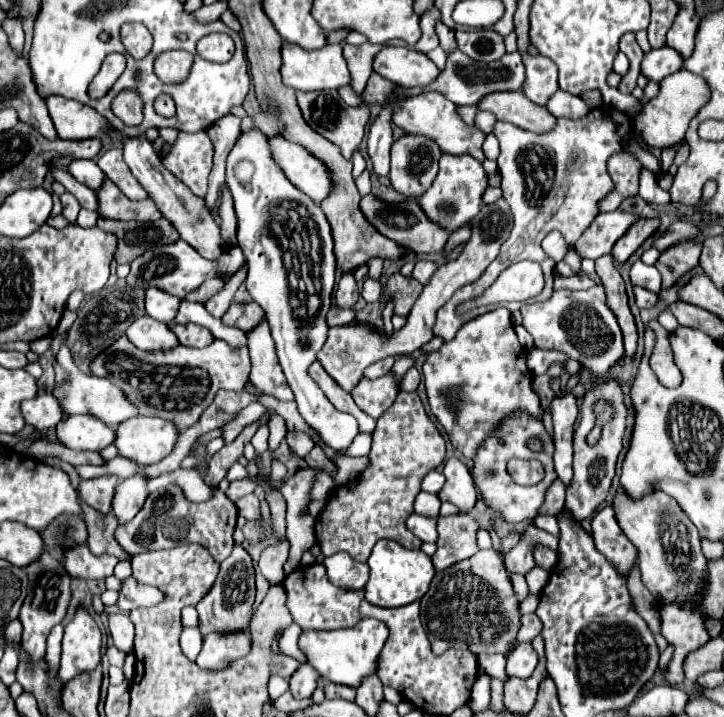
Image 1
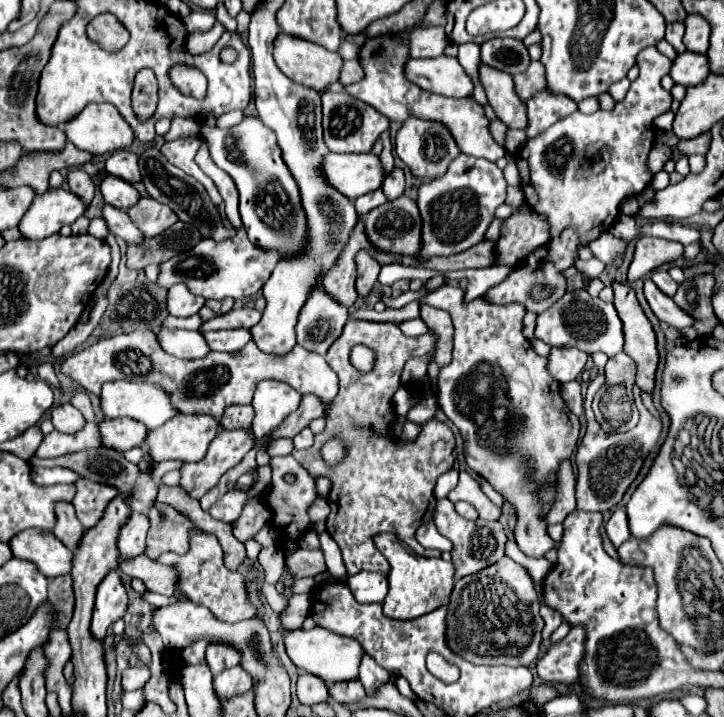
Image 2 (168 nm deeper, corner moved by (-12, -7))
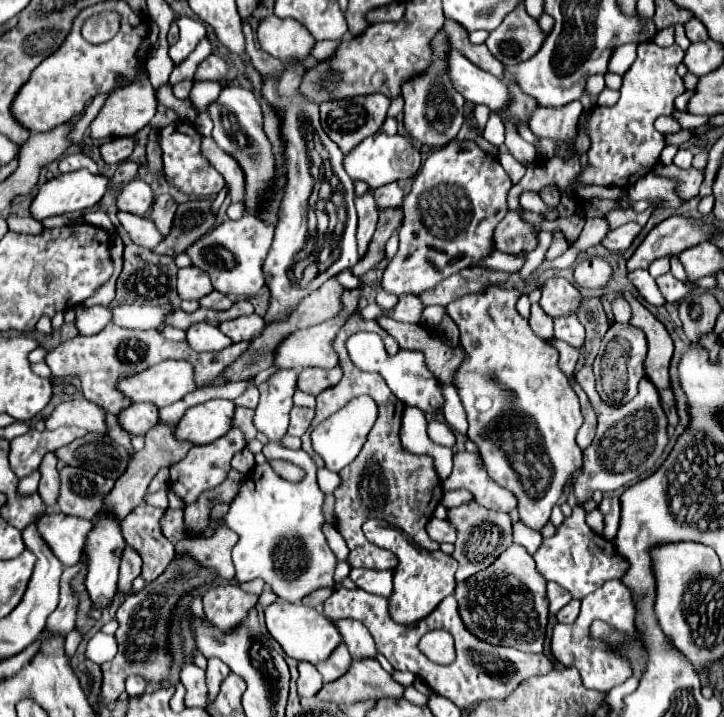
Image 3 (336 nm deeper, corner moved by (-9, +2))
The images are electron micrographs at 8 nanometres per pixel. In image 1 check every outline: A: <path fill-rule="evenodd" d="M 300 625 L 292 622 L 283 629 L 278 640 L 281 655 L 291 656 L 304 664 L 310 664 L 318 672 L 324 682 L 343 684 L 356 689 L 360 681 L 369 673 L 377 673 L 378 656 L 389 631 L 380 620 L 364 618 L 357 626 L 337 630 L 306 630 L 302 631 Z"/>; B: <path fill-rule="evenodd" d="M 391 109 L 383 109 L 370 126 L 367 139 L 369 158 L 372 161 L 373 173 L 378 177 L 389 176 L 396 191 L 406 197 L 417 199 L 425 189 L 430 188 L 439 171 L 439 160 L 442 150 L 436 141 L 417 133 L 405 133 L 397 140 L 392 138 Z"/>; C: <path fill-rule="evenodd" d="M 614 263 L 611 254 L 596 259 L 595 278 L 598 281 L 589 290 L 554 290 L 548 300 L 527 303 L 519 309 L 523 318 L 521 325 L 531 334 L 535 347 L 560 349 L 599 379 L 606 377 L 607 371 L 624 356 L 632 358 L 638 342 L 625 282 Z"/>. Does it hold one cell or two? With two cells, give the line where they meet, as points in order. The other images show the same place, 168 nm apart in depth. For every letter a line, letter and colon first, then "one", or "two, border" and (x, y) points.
A: two, border (302, 631), (298, 635), (296, 644), (307, 659), (307, 663)
B: two, border (394, 140), (390, 147), (389, 175)
C: two, border (597, 281), (603, 288), (605, 302), (614, 314), (621, 331), (623, 353), (625, 355)

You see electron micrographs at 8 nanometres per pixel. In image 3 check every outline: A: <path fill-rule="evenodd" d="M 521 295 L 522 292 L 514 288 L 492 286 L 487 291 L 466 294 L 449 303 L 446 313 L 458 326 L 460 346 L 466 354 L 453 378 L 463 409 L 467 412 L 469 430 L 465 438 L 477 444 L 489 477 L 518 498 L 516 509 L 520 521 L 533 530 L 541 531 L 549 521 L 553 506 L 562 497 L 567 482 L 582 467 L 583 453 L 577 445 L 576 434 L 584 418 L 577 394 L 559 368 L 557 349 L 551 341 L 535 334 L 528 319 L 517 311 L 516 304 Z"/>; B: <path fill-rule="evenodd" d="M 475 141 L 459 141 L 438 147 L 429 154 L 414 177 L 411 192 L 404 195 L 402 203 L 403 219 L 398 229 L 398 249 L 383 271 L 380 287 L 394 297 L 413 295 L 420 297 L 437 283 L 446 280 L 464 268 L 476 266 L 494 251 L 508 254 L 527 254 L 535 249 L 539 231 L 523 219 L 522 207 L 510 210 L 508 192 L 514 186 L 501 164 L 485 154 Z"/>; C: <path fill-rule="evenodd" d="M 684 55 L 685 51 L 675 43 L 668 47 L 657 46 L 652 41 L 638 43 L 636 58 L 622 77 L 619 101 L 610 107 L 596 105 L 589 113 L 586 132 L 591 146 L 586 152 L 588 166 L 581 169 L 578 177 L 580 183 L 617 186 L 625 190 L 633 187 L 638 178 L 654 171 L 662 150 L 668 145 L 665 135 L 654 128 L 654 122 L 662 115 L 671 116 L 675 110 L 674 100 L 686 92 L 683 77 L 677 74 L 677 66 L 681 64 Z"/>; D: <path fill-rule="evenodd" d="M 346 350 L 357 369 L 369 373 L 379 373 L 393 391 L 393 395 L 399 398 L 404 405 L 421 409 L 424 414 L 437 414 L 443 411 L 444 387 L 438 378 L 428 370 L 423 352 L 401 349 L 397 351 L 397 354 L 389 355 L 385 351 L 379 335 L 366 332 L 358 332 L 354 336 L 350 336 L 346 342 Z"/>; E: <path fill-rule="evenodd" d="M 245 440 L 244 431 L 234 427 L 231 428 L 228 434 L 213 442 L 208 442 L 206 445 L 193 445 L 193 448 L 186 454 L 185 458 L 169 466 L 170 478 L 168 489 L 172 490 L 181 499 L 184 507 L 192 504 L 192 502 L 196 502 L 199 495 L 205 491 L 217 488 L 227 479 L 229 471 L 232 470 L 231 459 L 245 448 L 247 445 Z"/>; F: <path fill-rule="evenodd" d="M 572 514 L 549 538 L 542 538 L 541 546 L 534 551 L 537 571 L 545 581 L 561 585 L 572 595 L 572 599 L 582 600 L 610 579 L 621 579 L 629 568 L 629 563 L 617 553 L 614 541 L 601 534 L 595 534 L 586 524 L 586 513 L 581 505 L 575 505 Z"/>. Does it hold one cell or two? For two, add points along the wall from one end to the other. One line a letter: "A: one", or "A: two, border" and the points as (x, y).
A: one
B: two, border (510, 210), (493, 230), (494, 250)
C: one
D: one
E: one
F: one

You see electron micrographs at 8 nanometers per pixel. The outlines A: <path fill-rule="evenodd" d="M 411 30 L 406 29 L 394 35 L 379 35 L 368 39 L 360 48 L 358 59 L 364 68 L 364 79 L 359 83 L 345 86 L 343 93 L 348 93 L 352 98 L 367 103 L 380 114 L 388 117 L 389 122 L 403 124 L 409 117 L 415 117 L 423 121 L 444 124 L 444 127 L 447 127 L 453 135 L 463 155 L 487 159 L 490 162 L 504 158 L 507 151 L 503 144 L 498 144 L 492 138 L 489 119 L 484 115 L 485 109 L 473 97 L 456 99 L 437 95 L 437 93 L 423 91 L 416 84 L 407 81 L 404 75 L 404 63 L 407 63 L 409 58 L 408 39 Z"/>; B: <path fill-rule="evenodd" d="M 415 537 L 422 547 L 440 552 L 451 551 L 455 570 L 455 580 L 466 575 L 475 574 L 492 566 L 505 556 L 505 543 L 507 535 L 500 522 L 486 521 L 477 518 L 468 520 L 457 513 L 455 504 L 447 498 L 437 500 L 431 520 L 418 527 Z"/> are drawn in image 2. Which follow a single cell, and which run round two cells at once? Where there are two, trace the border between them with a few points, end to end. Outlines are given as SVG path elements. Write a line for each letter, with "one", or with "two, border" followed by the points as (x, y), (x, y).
A: one
B: two, border (430, 521), (452, 543), (451, 550)

